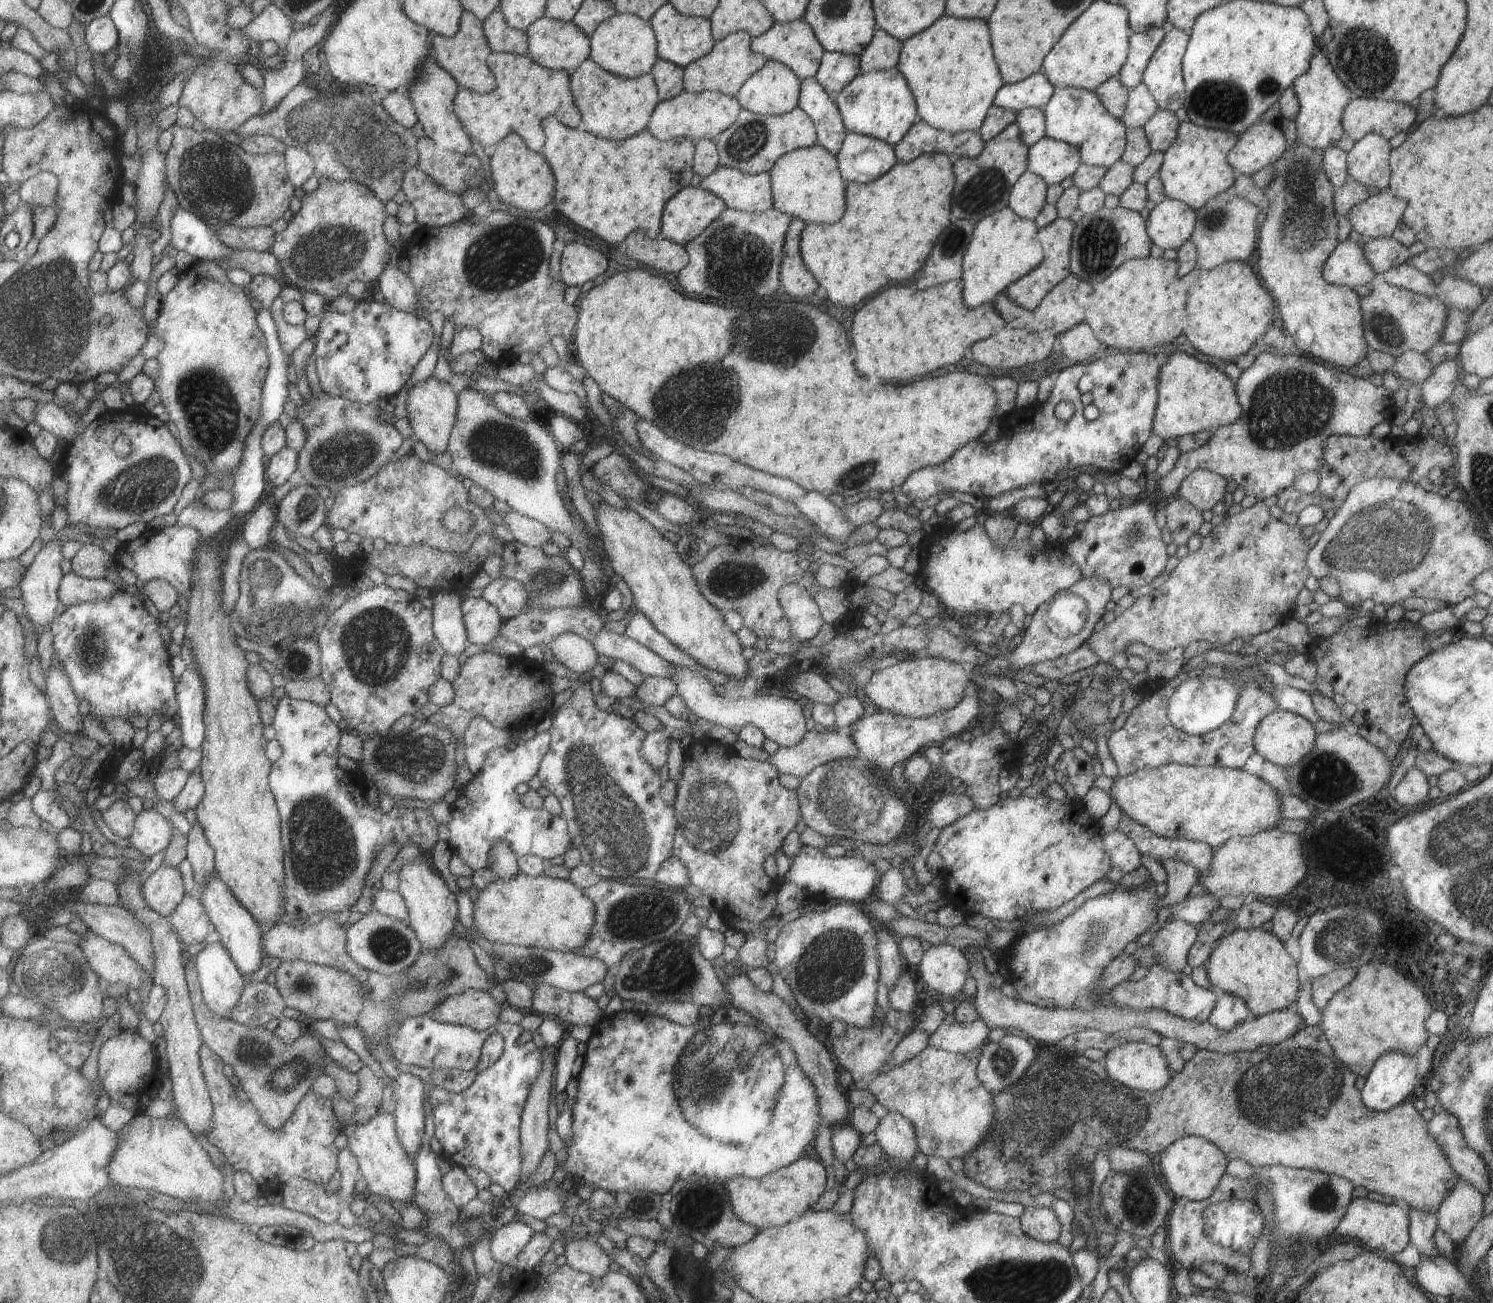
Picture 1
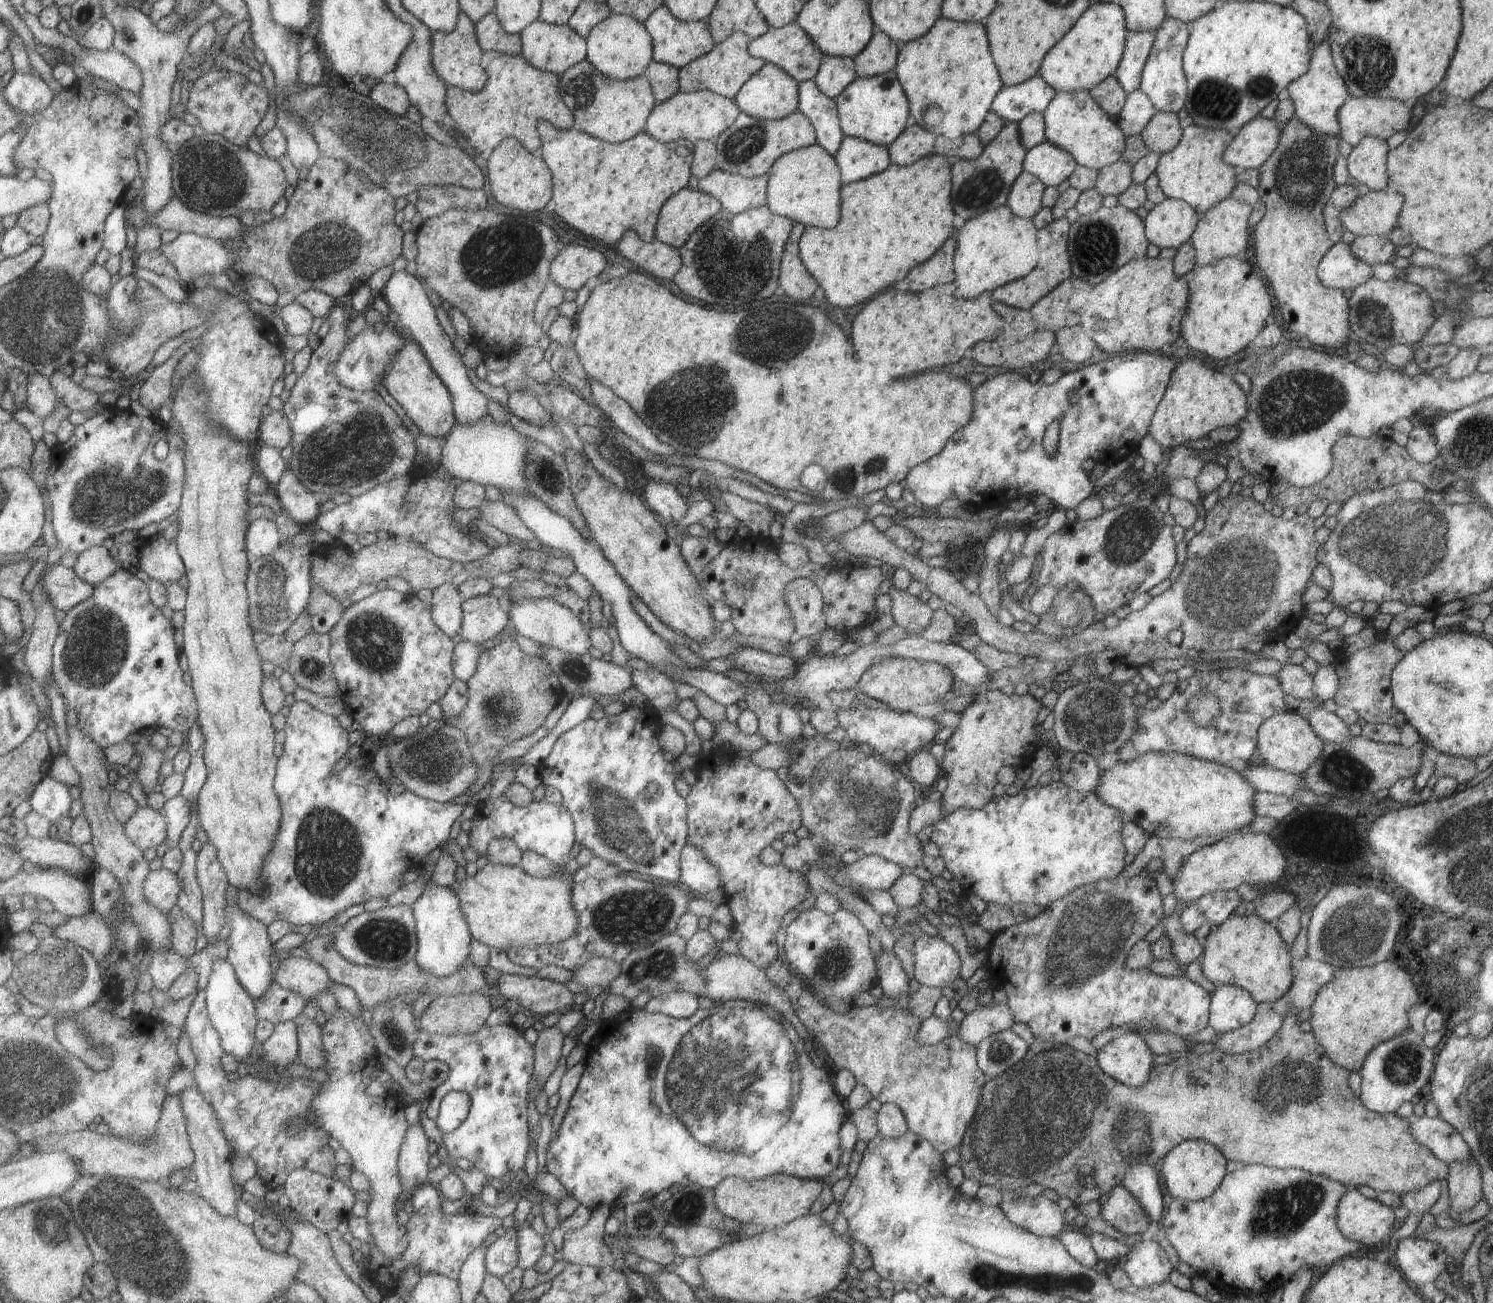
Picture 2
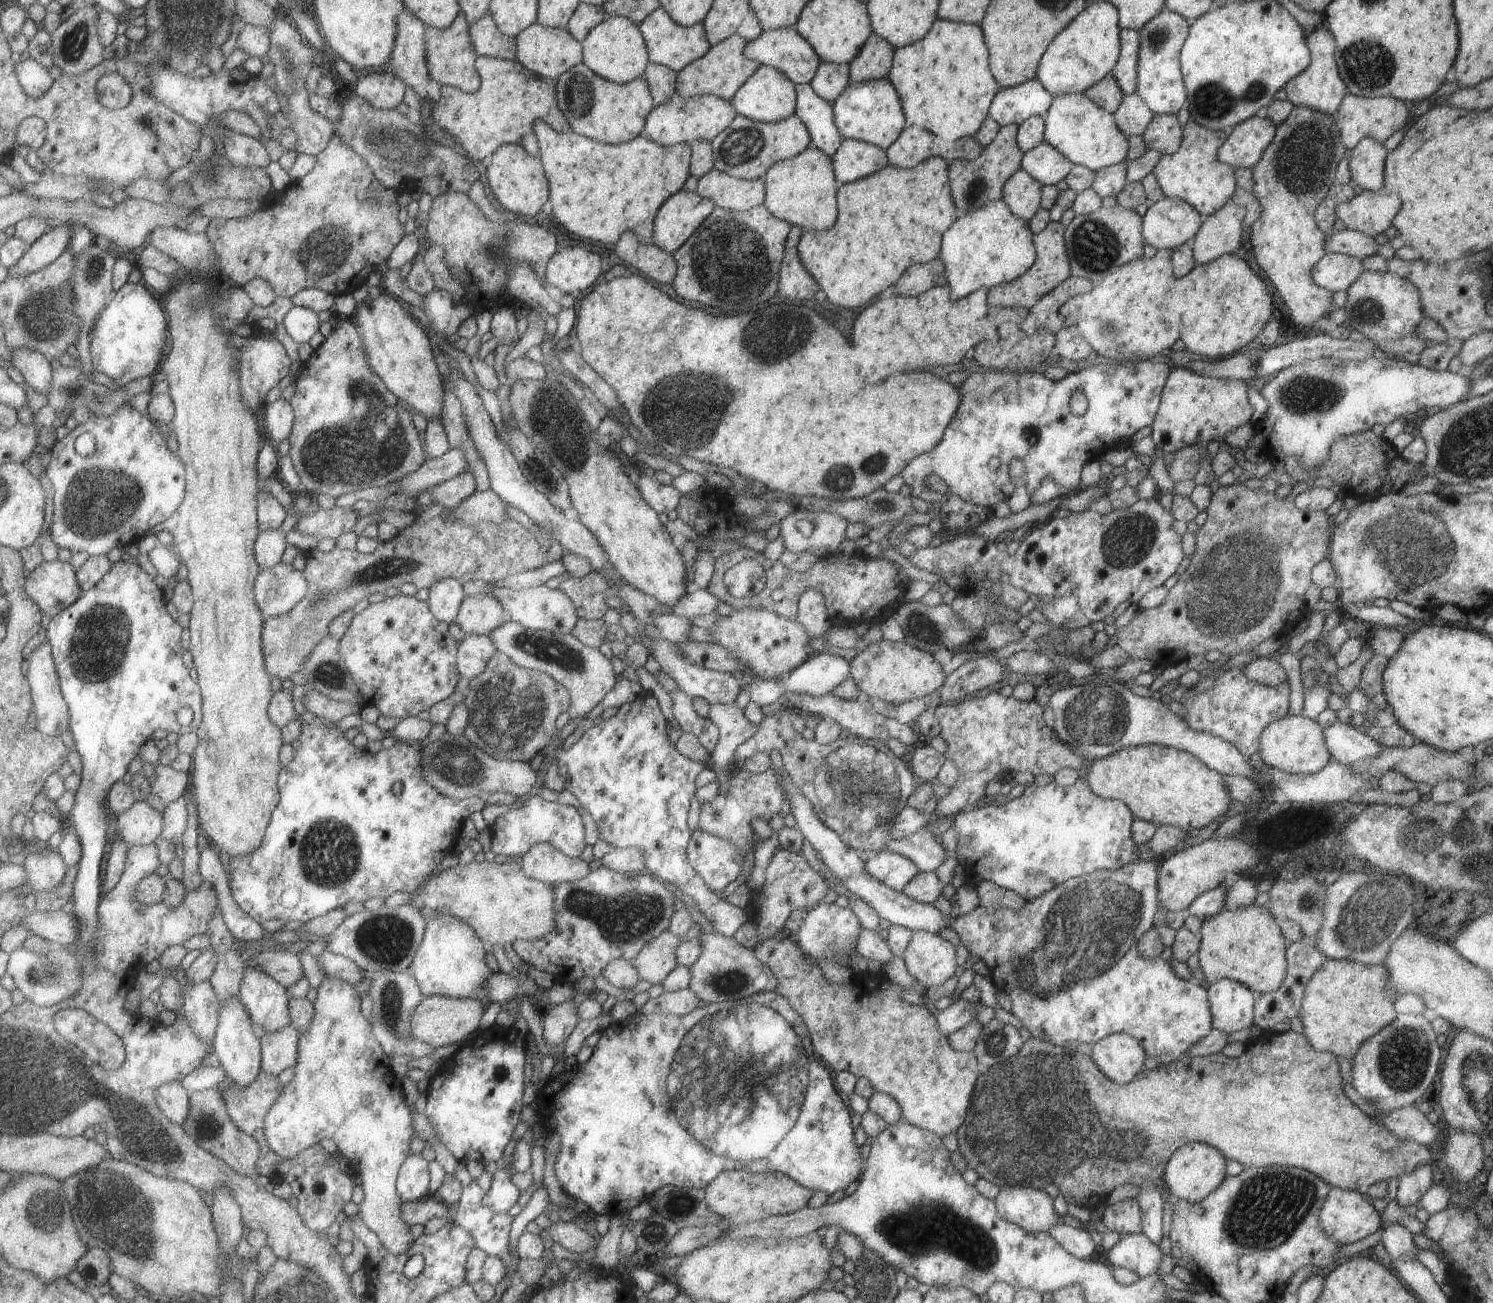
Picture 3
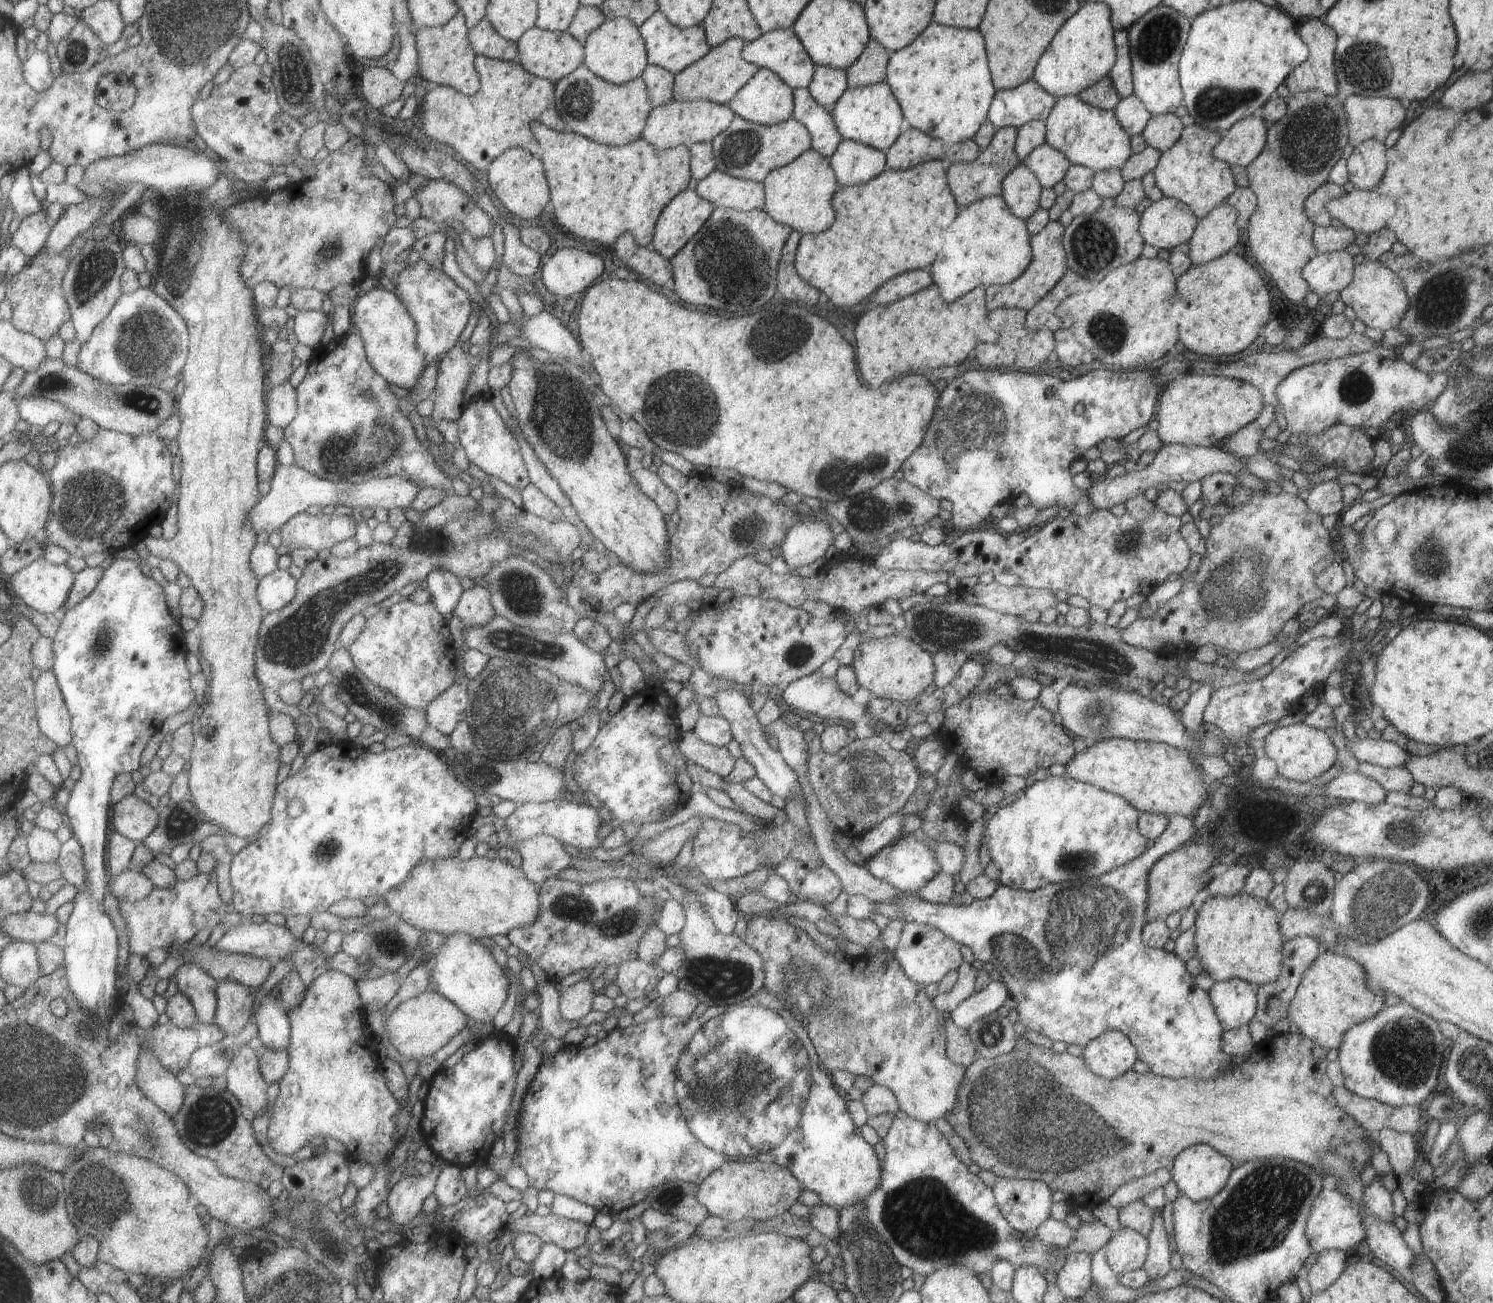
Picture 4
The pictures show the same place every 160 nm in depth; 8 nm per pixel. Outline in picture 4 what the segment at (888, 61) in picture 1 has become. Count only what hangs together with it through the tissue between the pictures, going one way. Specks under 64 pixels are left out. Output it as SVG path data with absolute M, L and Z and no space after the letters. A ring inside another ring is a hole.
M870 39L861 55L846 69L847 88L885 81L889 53L877 40Z

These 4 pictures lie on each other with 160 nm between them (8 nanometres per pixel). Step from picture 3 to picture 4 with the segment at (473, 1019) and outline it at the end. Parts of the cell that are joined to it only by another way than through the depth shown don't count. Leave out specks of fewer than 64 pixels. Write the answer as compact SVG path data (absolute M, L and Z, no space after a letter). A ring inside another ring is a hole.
M427 988L425 992L401 1002L385 1020L384 1030L387 1040L404 1059L419 1059L430 1056L443 1047L457 1032L466 1027L468 1017L434 990Z

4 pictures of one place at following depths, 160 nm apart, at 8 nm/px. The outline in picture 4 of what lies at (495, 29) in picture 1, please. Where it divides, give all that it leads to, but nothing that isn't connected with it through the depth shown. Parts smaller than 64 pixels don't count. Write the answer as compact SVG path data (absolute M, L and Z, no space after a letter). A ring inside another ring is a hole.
M486 17L468 29L468 40L476 56L518 63L516 42L506 40L497 34Z

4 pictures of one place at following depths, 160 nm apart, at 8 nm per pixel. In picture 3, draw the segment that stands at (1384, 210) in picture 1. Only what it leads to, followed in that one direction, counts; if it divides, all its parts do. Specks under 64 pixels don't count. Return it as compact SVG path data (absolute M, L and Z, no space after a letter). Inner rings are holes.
M1363 189L1347 202L1337 203L1334 213L1347 229L1362 232L1373 238L1392 230L1391 221L1399 208L1401 200L1395 193L1388 195L1382 190Z

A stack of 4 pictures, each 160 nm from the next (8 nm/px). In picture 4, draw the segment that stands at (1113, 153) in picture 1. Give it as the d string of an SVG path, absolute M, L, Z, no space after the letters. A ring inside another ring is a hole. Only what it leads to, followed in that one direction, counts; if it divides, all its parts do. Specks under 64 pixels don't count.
M1076 95L1063 96L1056 100L1049 115L1045 118L1045 143L1049 144L1067 158L1070 165L1082 165L1089 168L1093 173L1119 168L1123 162L1131 156L1130 137L1121 129L1111 110L1097 109L1082 102Z

